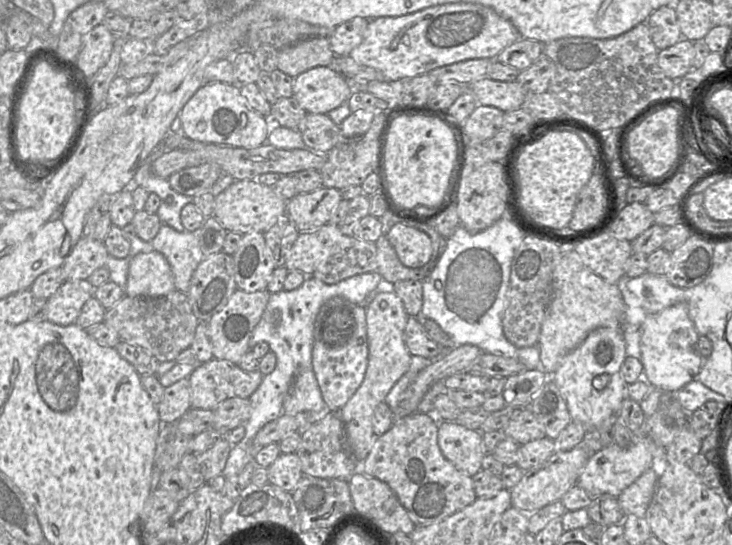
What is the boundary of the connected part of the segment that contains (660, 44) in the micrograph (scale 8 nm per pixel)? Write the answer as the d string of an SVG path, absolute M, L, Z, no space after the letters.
M663 6L646 20L651 39L660 51L678 43L683 37L673 6Z

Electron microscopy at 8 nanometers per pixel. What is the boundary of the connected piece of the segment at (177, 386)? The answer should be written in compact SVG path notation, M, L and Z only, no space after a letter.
M188 379L180 380L166 387L157 409L162 424L172 423L190 410L190 384Z

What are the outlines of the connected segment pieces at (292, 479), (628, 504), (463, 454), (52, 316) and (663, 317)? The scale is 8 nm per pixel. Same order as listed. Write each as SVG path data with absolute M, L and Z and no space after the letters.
M281 453L277 459L267 467L267 473L268 483L286 492L292 492L304 475L300 459L295 453Z
M652 469L647 470L617 497L620 509L625 516L645 516L656 490L658 478L657 472Z
M454 421L438 424L438 445L444 457L459 471L473 476L481 468L485 454L482 434Z
M65 280L46 300L46 320L62 326L74 325L94 289L87 280Z
M686 303L647 315L639 326L639 333L643 378L652 388L676 393L697 378L705 359L697 351L699 333L689 317Z

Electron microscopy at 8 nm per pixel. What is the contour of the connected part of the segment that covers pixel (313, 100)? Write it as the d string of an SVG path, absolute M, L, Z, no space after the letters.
M330 66L311 68L293 80L292 97L307 112L328 114L347 102L352 85Z

